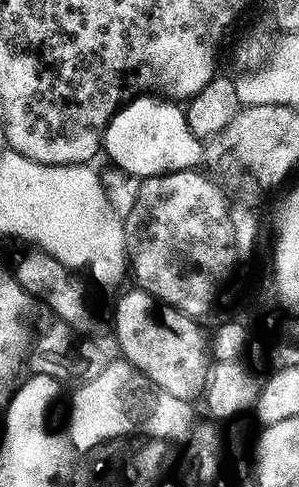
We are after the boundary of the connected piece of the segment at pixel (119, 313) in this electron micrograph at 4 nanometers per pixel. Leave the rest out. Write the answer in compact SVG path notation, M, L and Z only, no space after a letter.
M132 288L129 294L121 296L116 308L115 341L123 357L125 354L136 365L133 367L145 372L153 383L188 400L191 394L205 393L214 370L214 346L200 326L203 325L197 319L157 302L145 290Z

